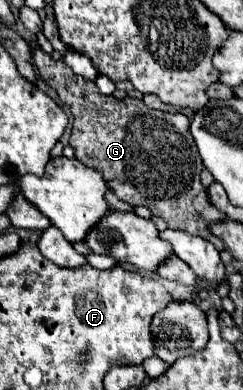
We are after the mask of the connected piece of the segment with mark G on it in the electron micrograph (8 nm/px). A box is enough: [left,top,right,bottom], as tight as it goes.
[33,46,225,242]

